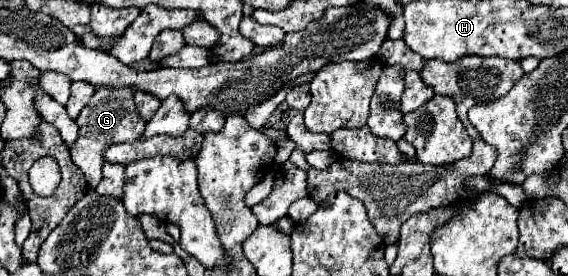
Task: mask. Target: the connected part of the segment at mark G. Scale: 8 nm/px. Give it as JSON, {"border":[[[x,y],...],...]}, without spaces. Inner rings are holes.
{"border":[[[106,86],[98,88],[94,96],[88,102],[88,108],[82,110],[76,124],[80,126],[80,136],[70,148],[74,164],[84,172],[86,182],[90,188],[96,188],[102,178],[102,164],[104,164],[104,150],[106,146],[118,144],[118,142],[134,142],[144,134],[144,122],[138,116],[136,104],[134,104],[134,92],[128,86]],[[88,164],[88,166],[86,166]]]}

